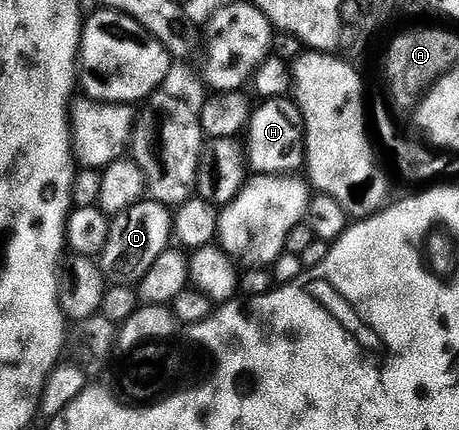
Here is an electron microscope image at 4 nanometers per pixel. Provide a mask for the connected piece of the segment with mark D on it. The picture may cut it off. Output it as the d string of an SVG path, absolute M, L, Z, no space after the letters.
M142 198L141 202L112 216L107 241L96 260L97 268L106 284L136 288L141 279L147 277L147 269L151 269L151 265L159 259L162 252L170 248L173 238L173 215L170 208L151 198Z

